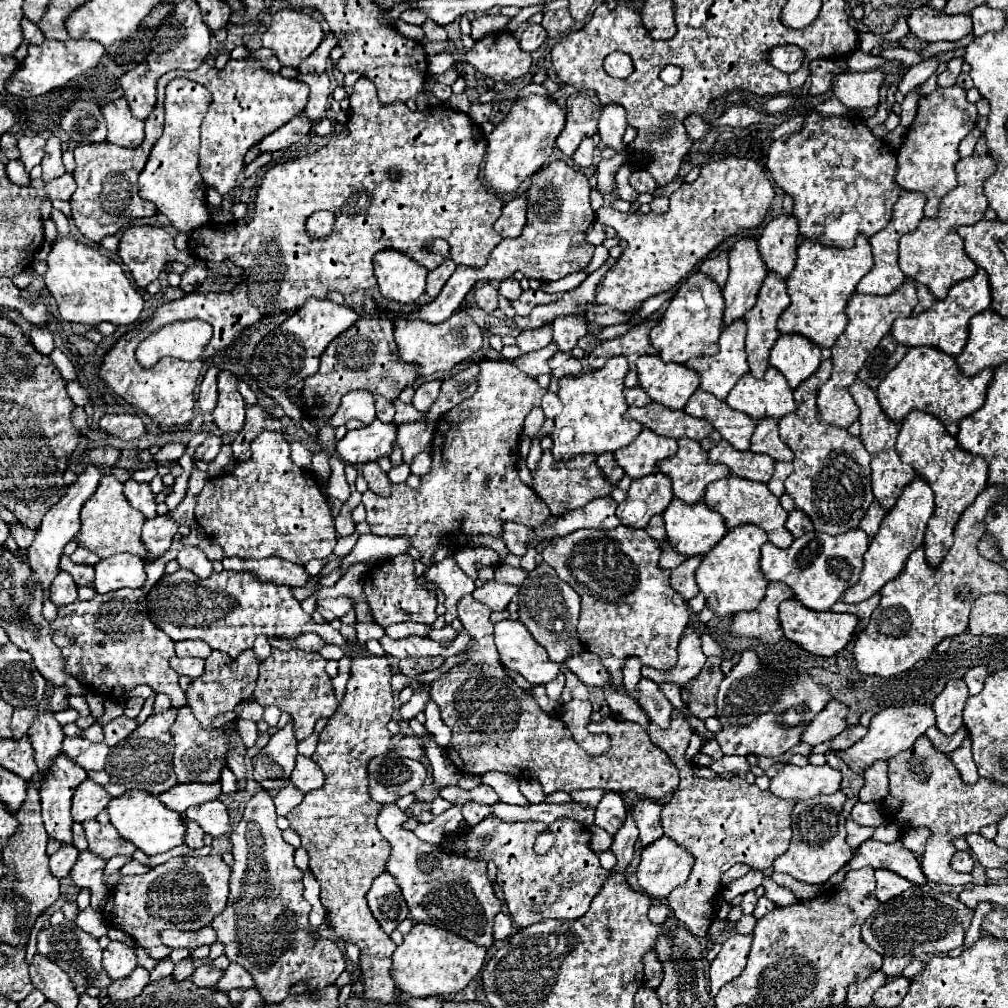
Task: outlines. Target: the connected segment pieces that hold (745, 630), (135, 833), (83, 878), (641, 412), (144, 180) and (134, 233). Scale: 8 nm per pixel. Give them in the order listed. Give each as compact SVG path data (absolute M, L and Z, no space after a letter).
M770 583L766 597L760 601L758 609L734 615L730 631L734 635L756 637L764 643L778 643L782 639L782 625L778 623L778 605L792 597L794 591L790 591L784 583Z
M126 791L120 797L114 797L108 803L110 823L118 829L118 833L132 841L140 851L146 855L158 855L166 853L172 847L178 847L184 843L184 821L182 815L176 811L170 811L158 797L146 793L146 791Z
M82 851L76 859L74 871L70 871L70 879L76 887L88 887L92 891L90 907L100 911L108 899L108 887L102 883L104 861L90 851Z
M650 403L646 407L628 407L624 417L640 421L644 427L652 429L658 435L676 439L688 437L694 441L702 441L714 429L710 427L710 423L706 423L706 419L694 419L692 415L686 415L686 411L682 409L670 411L660 403Z
M176 77L168 83L164 97L164 111L166 111L164 133L152 147L152 155L148 157L148 163L138 179L140 197L152 201L158 207L158 211L180 233L186 235L190 235L192 231L210 221L210 211L206 203L206 185L198 171L200 123L206 115L210 101L212 101L210 93L202 85L186 77Z
M148 225L128 227L124 231L124 235L120 237L118 257L128 267L128 271L134 277L134 283L138 287L146 287L148 283L156 281L168 261L180 261L184 265L194 265L194 255L190 255L188 251L176 251L174 237L170 233L166 233L162 227L148 227Z

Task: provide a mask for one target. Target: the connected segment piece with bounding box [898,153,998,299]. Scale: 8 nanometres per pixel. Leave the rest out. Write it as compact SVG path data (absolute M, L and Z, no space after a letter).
M986 153L986 155L970 155L966 159L960 159L956 163L956 175L958 175L958 187L952 189L942 201L940 201L940 213L938 217L932 219L922 219L916 227L916 231L906 233L900 239L900 269L904 275L912 277L918 283L924 283L936 299L944 299L948 295L948 289L962 279L968 279L976 273L976 263L966 255L962 237L958 235L960 225L974 225L980 219L984 219L984 211L988 209L988 199L982 191L984 179L994 173L996 159Z

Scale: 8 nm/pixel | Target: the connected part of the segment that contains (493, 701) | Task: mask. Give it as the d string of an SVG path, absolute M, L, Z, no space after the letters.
M466 595L458 601L458 617L464 625L464 629L472 636L472 643L463 652L466 653L466 662L450 669L444 677L432 681L430 697L434 695L434 703L440 707L442 721L452 729L452 741L446 747L446 753L450 761L462 771L472 775L484 775L486 771L502 771L508 775L514 775L518 779L536 779L544 787L544 793L550 795L554 791L566 791L572 793L576 789L604 789L604 791L636 791L638 795L650 797L650 799L662 799L664 795L672 793L678 787L678 769L674 763L662 753L646 735L646 729L640 723L634 721L616 721L614 717L606 717L600 722L593 721L593 728L597 733L608 733L612 737L612 749L604 755L588 755L572 737L570 729L562 723L558 715L550 715L538 707L538 703L520 689L502 669L500 657L494 643L494 624L488 621L488 615L492 611L478 603L472 595Z

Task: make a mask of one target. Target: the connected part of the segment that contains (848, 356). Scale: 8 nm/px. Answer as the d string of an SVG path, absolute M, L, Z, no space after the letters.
M904 279L902 287L890 295L862 295L854 293L850 297L850 303L846 307L848 315L848 325L844 333L836 339L834 347L830 349L832 357L832 375L830 379L820 387L818 391L818 409L820 409L820 419L824 423L832 423L838 427L850 427L858 419L858 407L848 391L848 387L854 383L858 371L862 369L868 353L880 343L880 339L890 333L890 327L894 319L898 317L908 317L916 305L916 285L912 279Z

